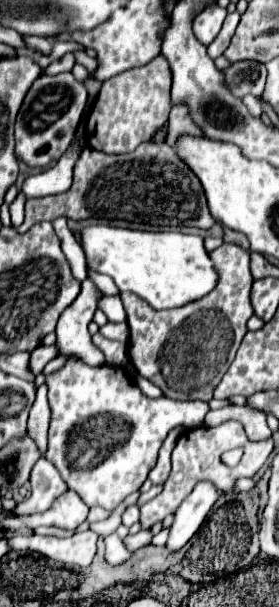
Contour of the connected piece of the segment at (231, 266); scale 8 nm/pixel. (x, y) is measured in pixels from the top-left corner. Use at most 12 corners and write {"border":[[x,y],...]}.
{"border":[[250,254],[218,286],[154,310],[120,294],[128,358],[172,400],[212,400],[254,314]]}

